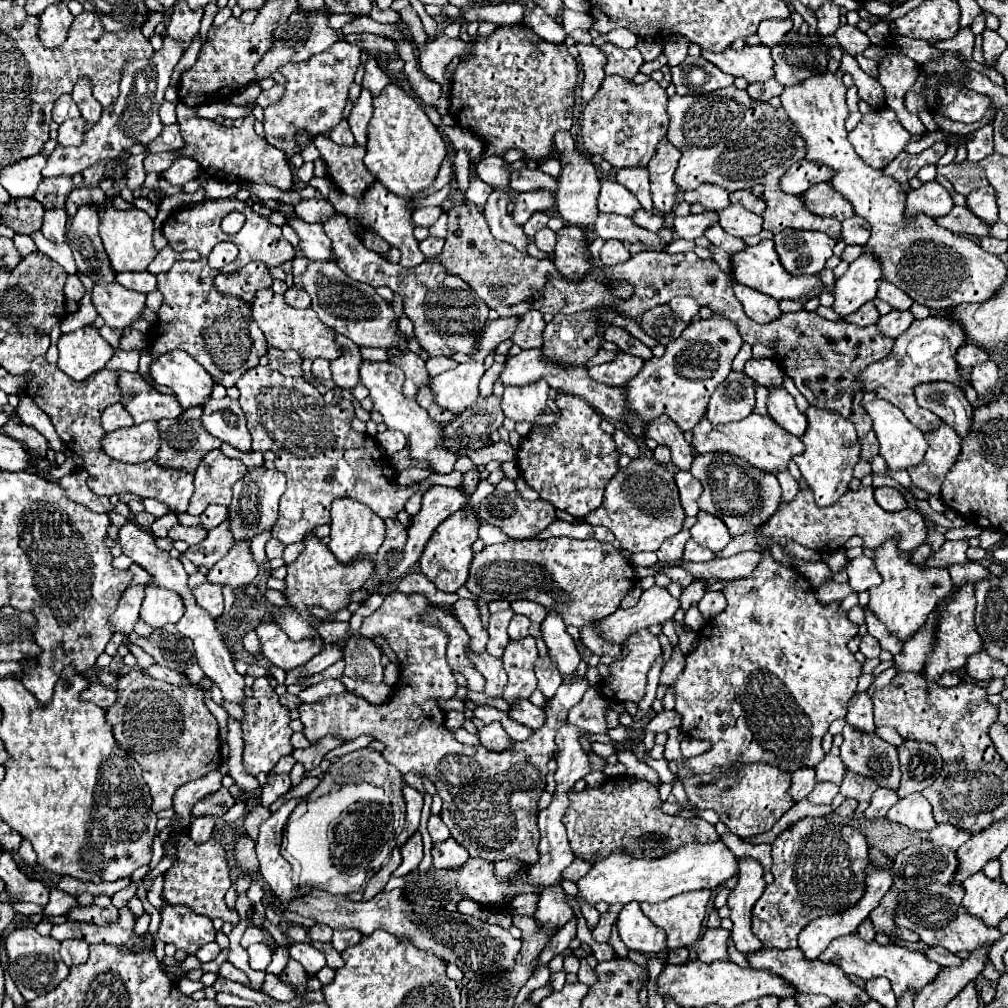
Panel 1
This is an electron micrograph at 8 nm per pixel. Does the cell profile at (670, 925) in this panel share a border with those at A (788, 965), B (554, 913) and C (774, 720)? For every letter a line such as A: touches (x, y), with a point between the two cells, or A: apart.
A: apart
B: apart
C: apart

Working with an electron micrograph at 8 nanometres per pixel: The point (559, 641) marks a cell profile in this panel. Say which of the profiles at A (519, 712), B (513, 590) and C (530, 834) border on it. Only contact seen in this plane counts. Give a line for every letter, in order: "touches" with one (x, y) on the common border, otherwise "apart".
A: apart
B: touches (560, 615)
C: touches (570, 680)

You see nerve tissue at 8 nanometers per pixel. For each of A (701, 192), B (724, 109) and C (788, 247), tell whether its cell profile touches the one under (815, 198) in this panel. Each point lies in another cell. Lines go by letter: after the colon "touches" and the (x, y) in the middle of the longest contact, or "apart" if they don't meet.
A: apart
B: touches (816, 213)
C: apart

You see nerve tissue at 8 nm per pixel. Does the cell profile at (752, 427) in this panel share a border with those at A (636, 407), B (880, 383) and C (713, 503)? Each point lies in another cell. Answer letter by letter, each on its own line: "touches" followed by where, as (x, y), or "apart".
A: touches (697, 422)
B: apart
C: touches (738, 457)

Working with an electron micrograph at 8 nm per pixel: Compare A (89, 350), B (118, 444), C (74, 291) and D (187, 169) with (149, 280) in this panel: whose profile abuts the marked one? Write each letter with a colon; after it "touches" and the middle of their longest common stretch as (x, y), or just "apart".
A: apart
B: apart
C: apart
D: apart

